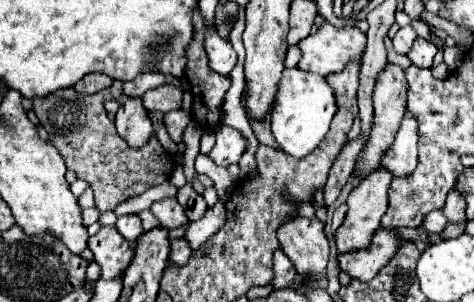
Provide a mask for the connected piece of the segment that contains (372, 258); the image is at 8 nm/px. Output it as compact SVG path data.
M380 228L374 238L370 248L364 248L362 252L348 252L338 256L338 268L346 274L350 274L352 280L368 282L372 280L398 252L402 246L404 238L394 230L394 228Z

